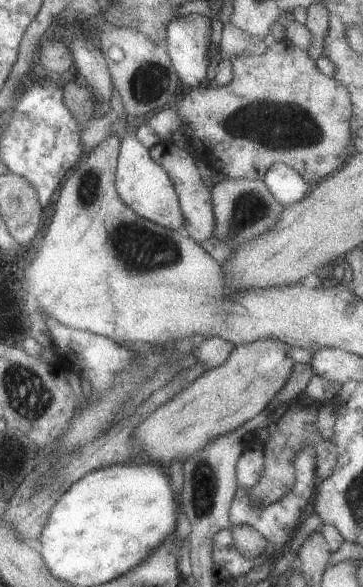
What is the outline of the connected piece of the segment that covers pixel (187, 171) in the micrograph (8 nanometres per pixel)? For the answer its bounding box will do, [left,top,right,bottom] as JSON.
[151,141,217,243]

